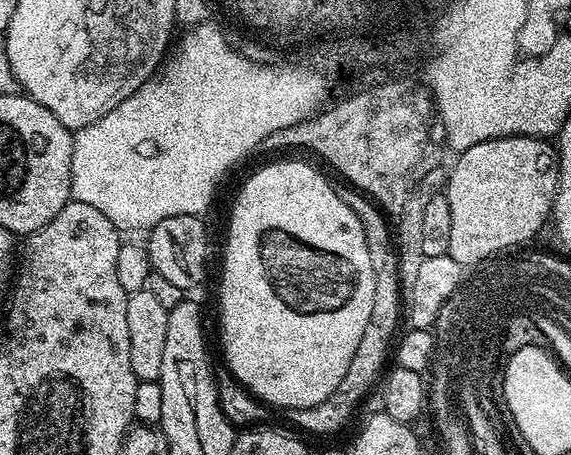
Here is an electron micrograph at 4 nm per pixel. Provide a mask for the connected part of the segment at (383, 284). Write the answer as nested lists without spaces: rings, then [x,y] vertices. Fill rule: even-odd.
[[[349,185],[343,186],[340,194],[344,205],[348,205],[348,209],[352,209],[352,213],[360,217],[364,242],[368,245],[368,258],[372,261],[372,273],[376,277],[376,301],[372,305],[372,317],[368,317],[368,325],[364,328],[364,337],[360,337],[360,346],[352,356],[352,365],[348,365],[348,373],[344,373],[344,381],[340,381],[340,385],[336,385],[334,392],[320,405],[296,407],[289,412],[291,421],[299,427],[297,430],[307,431],[310,435],[334,435],[341,427],[349,425],[354,410],[362,403],[362,398],[373,389],[374,382],[376,387],[383,378],[387,370],[386,358],[389,355],[391,358],[392,344],[399,334],[398,318],[401,315],[403,318],[404,315],[404,292],[398,278],[396,239],[385,214],[369,195],[364,195]]]

